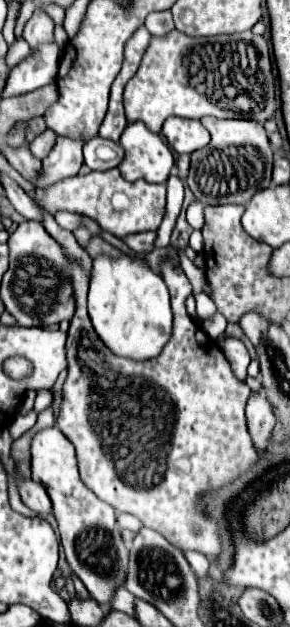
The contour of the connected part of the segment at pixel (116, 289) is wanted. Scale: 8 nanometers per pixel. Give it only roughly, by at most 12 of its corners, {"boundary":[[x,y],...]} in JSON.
{"boundary":[[127,255],[93,259],[87,309],[119,357],[171,339],[165,281]]}

